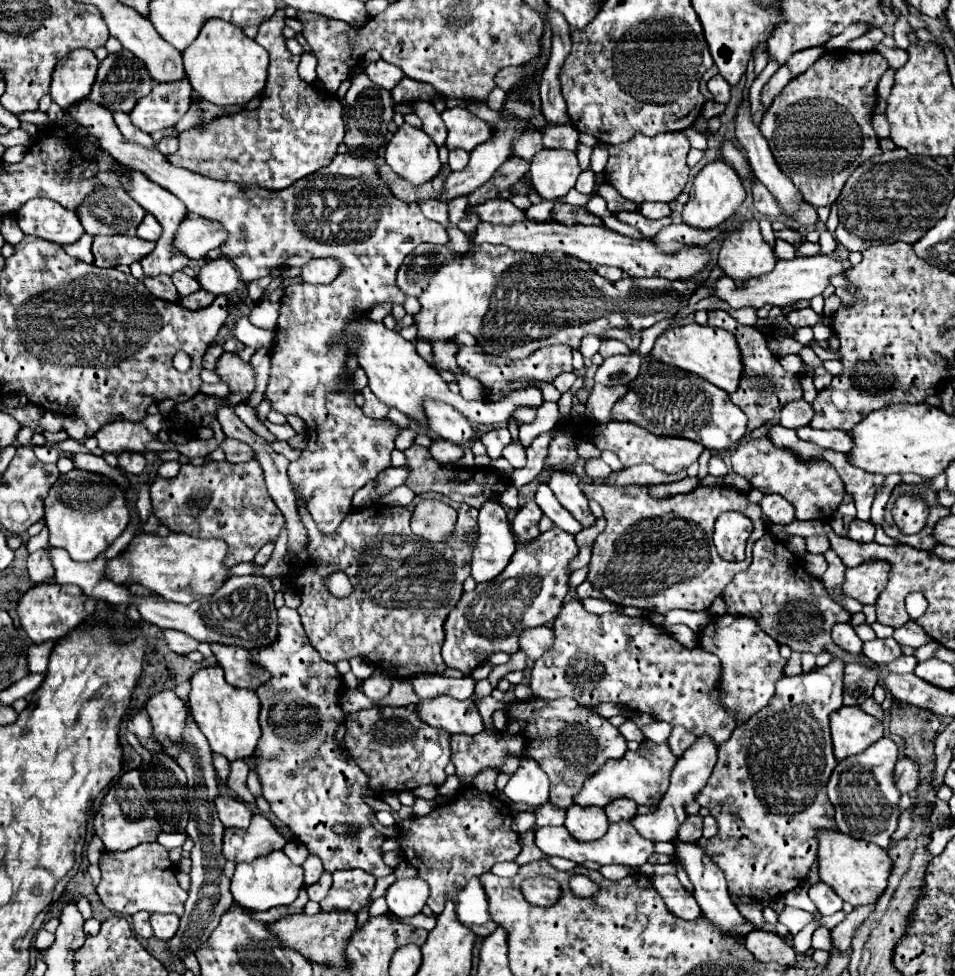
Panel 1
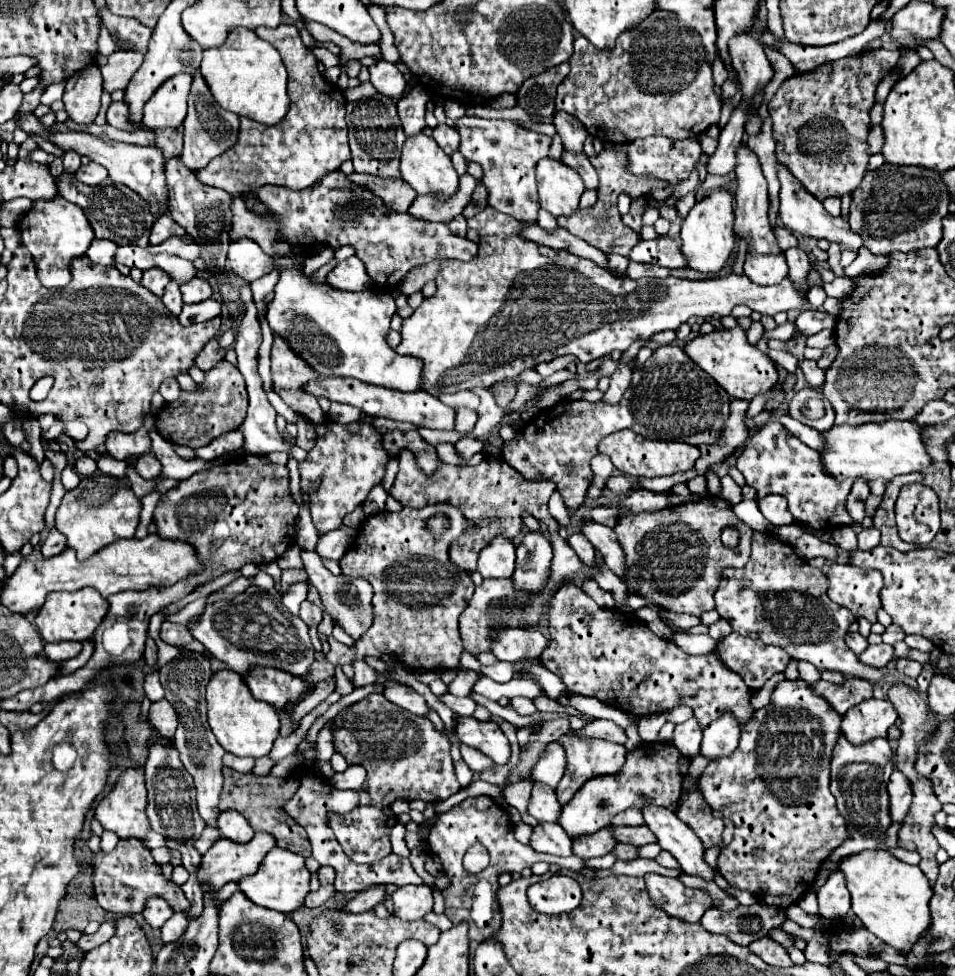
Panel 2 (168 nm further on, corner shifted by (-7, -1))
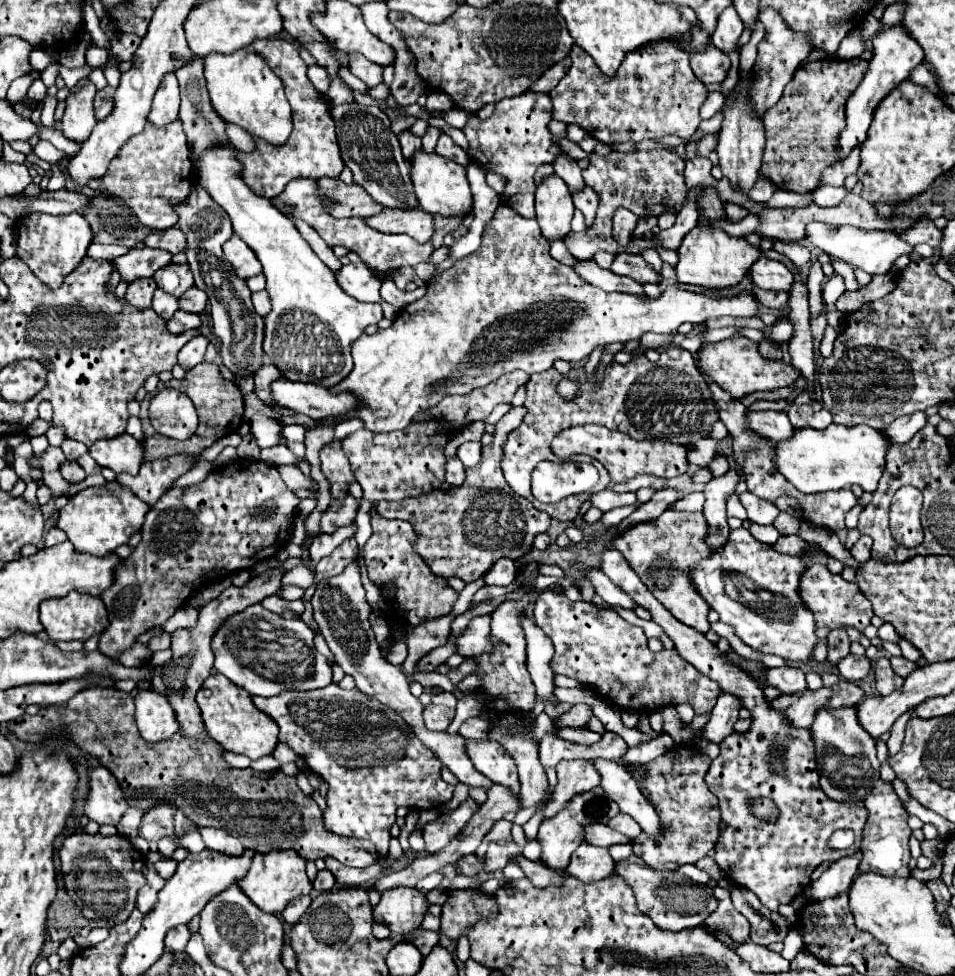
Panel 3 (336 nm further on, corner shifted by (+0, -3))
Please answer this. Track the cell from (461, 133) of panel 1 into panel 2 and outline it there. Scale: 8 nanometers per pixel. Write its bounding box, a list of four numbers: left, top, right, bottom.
[457,116,551,222]

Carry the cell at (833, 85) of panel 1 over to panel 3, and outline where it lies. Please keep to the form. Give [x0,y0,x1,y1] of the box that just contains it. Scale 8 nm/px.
[760,58,868,194]

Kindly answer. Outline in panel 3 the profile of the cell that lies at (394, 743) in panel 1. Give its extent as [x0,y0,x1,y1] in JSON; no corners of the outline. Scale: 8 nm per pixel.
[252,684,454,858]

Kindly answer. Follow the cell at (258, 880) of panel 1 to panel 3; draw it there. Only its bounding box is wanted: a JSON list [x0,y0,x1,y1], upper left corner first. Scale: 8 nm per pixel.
[238,850,312,914]

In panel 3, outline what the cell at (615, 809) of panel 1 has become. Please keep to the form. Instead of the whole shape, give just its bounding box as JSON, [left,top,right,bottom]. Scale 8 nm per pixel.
[608,814,640,838]

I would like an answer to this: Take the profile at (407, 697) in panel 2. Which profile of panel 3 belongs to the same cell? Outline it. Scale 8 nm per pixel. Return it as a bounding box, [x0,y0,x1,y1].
[422,704,454,730]

